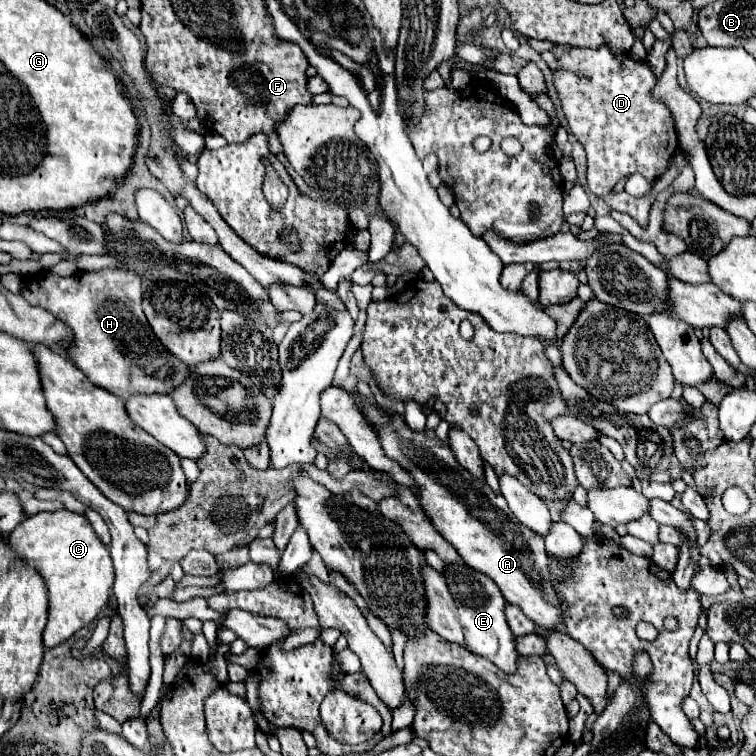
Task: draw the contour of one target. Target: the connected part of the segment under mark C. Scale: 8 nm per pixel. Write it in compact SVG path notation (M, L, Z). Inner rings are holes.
M69 510L39 512L25 518L9 536L11 548L33 564L43 574L49 588L49 620L43 632L45 648L53 648L77 630L93 622L103 606L109 604L115 570L109 548L99 540L93 526L83 514Z

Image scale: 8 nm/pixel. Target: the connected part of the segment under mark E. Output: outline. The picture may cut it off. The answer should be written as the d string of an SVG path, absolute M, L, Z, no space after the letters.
M447 566L445 576L449 590L453 592L453 598L457 600L467 650L491 660L505 674L513 674L517 670L517 658L519 658L519 652L515 648L517 636L511 632L505 620L505 598L497 588L497 584L477 570L471 572L469 566Z

